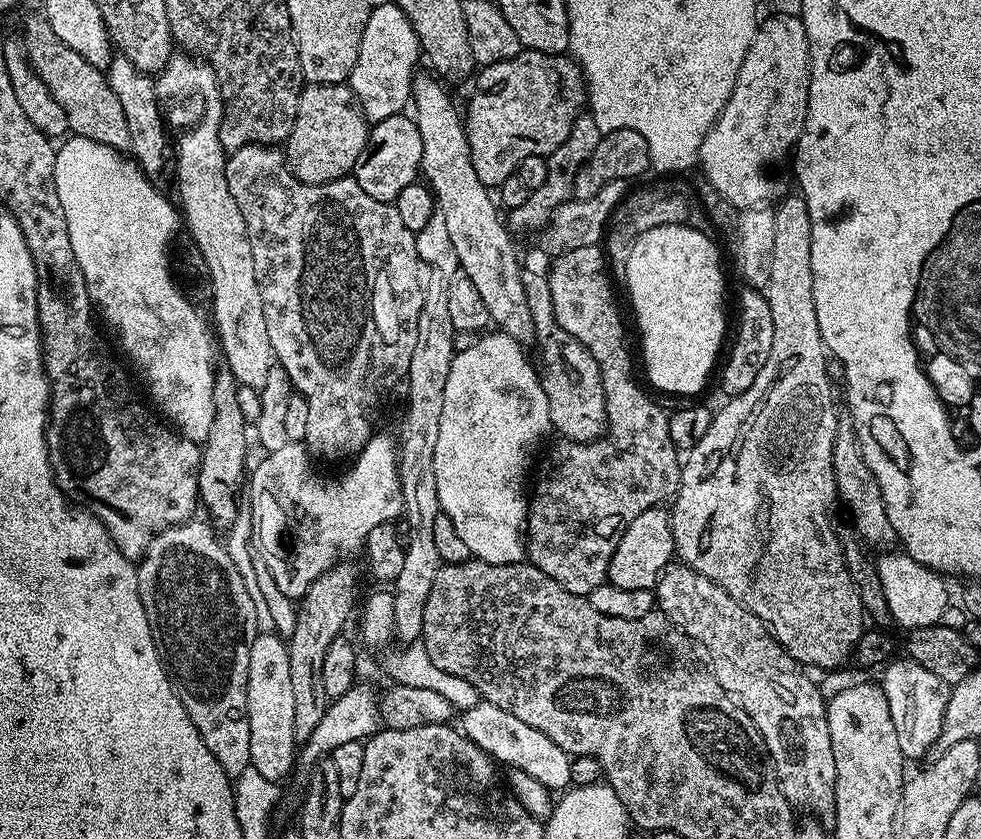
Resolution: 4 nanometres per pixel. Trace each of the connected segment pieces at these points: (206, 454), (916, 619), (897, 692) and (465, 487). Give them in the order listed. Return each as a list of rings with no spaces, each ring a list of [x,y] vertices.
[[[217,371],[214,382],[214,422],[210,426],[210,434],[204,439],[200,454],[200,473],[197,474],[200,494],[198,497],[202,508],[205,508],[211,519],[231,522],[235,519],[240,507],[240,487],[246,484],[246,468],[244,462],[249,459],[246,450],[245,423],[242,409],[238,407],[236,393],[238,381],[230,371]]]
[[[903,551],[891,552],[884,554],[889,556],[884,556],[881,560],[877,559],[875,565],[878,578],[882,582],[882,594],[886,596],[886,606],[890,610],[893,621],[897,625],[900,623],[904,630],[939,625],[945,619],[944,611],[948,608],[948,588],[944,585],[945,577],[935,572],[933,568],[922,566],[922,562],[910,558]]]
[[[909,658],[893,659],[884,670],[882,687],[890,708],[890,722],[894,722],[894,731],[898,734],[898,746],[906,758],[920,756],[935,744],[936,739],[941,739],[950,686]]]
[[[499,330],[489,331],[473,340],[476,341],[469,348],[461,347],[453,355],[452,369],[446,378],[446,390],[442,390],[442,418],[438,421],[438,447],[434,450],[434,478],[438,478],[438,502],[440,510],[447,514],[450,522],[454,522],[454,530],[458,530],[462,542],[466,542],[469,553],[475,559],[485,560],[491,564],[519,564],[526,556],[526,525],[530,499],[526,488],[524,492],[524,483],[528,480],[528,467],[532,464],[532,455],[535,454],[536,447],[543,442],[544,435],[552,428],[550,406],[546,402],[546,394],[540,384],[537,369],[534,364],[532,369],[527,354],[520,349],[523,348],[521,341]]]

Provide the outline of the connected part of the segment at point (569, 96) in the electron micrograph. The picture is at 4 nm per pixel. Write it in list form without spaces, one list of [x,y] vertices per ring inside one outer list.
[[[522,50],[514,58],[497,64],[485,64],[479,71],[480,77],[477,78],[476,85],[472,88],[472,97],[468,100],[466,131],[474,162],[474,174],[478,174],[487,188],[496,190],[507,176],[513,175],[522,158],[546,158],[566,140],[574,122],[586,108],[586,77],[571,55],[555,56],[531,50]]]

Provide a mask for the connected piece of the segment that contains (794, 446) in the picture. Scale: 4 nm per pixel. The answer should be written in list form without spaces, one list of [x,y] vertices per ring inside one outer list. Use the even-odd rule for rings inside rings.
[[[786,196],[774,208],[774,262],[770,262],[770,282],[766,289],[770,314],[774,314],[774,346],[770,346],[770,358],[766,358],[766,366],[762,366],[758,378],[754,378],[754,386],[744,392],[744,398],[742,394],[738,394],[724,402],[728,404],[722,405],[720,412],[718,408],[713,415],[710,430],[702,436],[702,442],[687,449],[680,469],[680,488],[670,504],[672,537],[676,543],[675,555],[679,563],[698,570],[706,578],[722,586],[722,590],[729,592],[743,608],[750,610],[750,614],[768,625],[772,635],[797,662],[809,669],[836,668],[847,656],[849,659],[850,649],[859,645],[860,635],[866,631],[866,613],[858,590],[854,590],[854,582],[850,582],[837,525],[832,525],[832,507],[838,504],[834,478],[834,442],[840,416],[836,412],[836,400],[832,397],[832,384],[828,381],[829,357],[826,355],[822,334],[818,330],[818,314],[814,310],[814,282],[810,270],[810,214],[806,210],[803,196]]]

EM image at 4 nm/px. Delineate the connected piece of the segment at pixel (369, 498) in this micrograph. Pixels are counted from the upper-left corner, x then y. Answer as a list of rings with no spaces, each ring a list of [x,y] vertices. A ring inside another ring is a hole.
[[[374,434],[368,445],[356,453],[351,461],[352,469],[341,474],[337,480],[327,480],[312,469],[314,463],[307,447],[300,442],[289,442],[274,453],[263,457],[250,472],[250,488],[256,493],[252,496],[250,515],[254,521],[254,536],[259,542],[259,555],[264,557],[270,574],[274,574],[278,590],[291,598],[306,594],[310,585],[318,577],[333,567],[341,558],[348,558],[351,552],[359,553],[364,539],[374,530],[374,526],[391,524],[402,512],[400,498],[400,461],[398,459],[398,440],[395,435]]]

